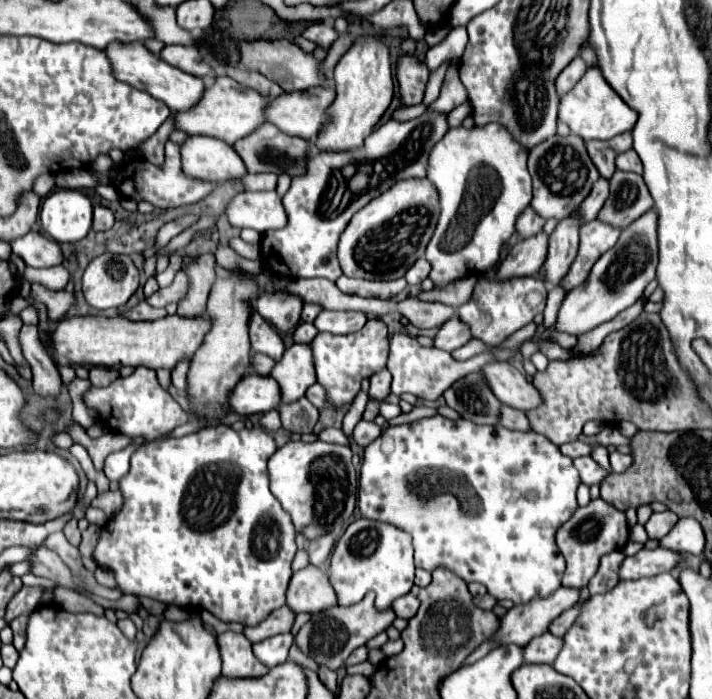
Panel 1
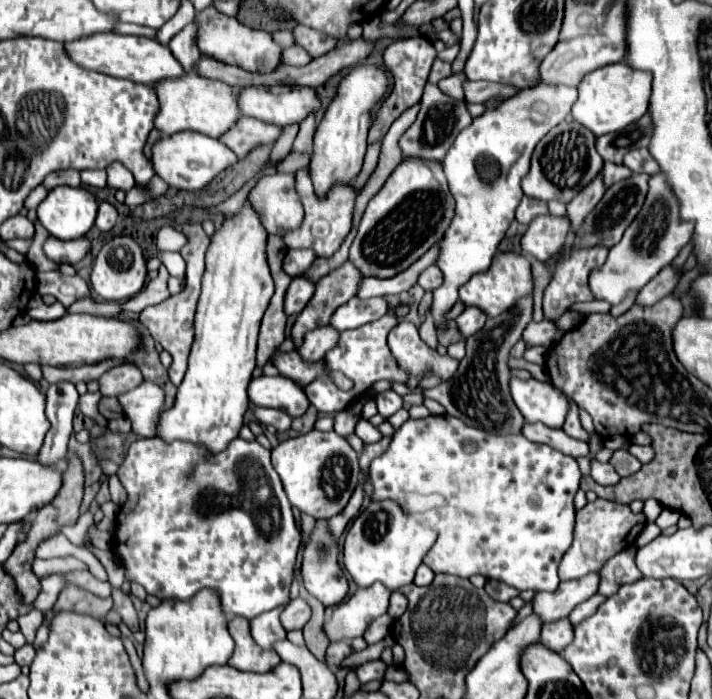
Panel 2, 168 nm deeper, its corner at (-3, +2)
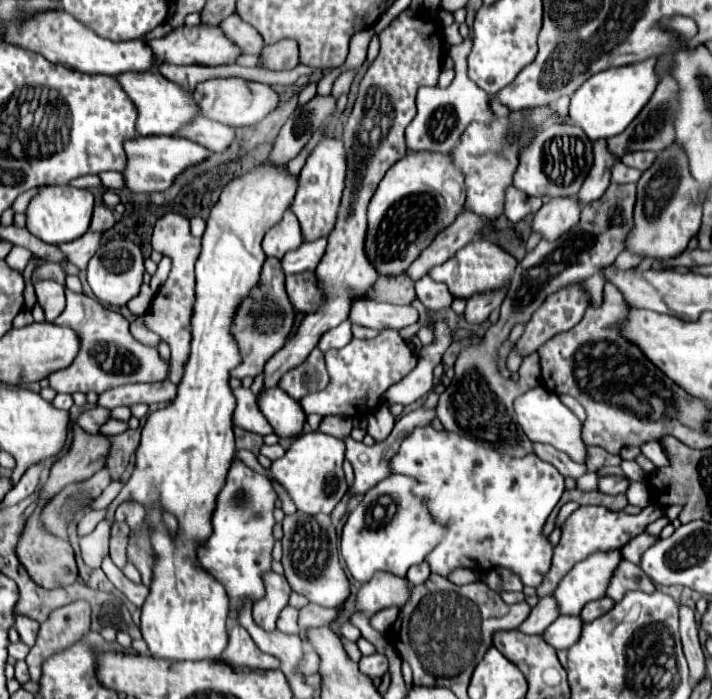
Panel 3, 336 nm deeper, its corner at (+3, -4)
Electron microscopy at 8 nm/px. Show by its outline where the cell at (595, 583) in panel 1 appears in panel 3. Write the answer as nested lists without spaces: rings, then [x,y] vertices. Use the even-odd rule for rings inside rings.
[[[622,559],[618,563],[618,567],[616,567],[616,571],[614,571],[612,579],[610,579],[610,583],[608,583],[606,597],[614,599],[614,601],[620,601],[626,591],[634,591],[634,589],[652,593],[654,585],[652,585],[652,581],[646,577],[646,573],[638,565]]]

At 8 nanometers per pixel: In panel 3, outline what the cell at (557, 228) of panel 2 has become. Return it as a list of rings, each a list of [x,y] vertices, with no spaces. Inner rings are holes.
[[[576,197],[550,199],[532,219],[532,233],[540,233],[544,241],[556,241],[580,219],[582,205]]]

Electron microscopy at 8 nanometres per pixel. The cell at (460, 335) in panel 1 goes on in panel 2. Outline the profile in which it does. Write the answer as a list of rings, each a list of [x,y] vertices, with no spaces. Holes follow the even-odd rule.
[[[470,305],[470,307],[466,307],[464,313],[456,319],[456,323],[458,323],[462,335],[464,335],[464,337],[470,337],[472,333],[476,333],[476,331],[482,329],[482,325],[486,323],[486,319],[488,319],[488,317],[486,317],[478,307]]]

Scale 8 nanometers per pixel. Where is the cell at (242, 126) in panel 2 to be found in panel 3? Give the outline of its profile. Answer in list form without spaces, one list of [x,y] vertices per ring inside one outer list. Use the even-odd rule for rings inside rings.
[[[206,117],[194,119],[188,127],[178,131],[178,135],[192,139],[194,143],[200,143],[214,153],[224,153],[224,149],[228,149],[236,137],[232,127],[212,121],[212,119],[206,119]]]

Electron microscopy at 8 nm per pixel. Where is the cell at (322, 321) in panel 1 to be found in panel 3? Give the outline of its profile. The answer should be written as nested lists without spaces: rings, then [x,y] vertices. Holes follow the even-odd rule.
[[[360,299],[352,305],[348,319],[352,325],[370,327],[376,331],[386,327],[402,329],[418,321],[418,311],[412,305],[394,305],[374,299]]]

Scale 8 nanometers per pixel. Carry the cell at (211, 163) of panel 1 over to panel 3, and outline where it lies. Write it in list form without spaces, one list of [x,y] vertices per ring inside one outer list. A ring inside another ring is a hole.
[[[136,137],[132,141],[124,143],[126,155],[128,155],[128,165],[124,169],[124,179],[126,187],[134,193],[156,193],[156,191],[166,191],[172,187],[172,183],[178,179],[180,173],[184,173],[188,167],[200,165],[206,161],[212,153],[184,137]]]

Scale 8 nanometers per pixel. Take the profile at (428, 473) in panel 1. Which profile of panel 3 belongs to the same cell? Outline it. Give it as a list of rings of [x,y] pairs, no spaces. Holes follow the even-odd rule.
[[[430,425],[416,427],[400,445],[390,461],[390,473],[408,475],[416,479],[422,489],[418,497],[426,503],[432,519],[446,527],[446,537],[436,545],[436,549],[426,557],[430,571],[442,577],[448,577],[456,569],[472,569],[478,573],[488,573],[494,567],[506,567],[520,577],[524,585],[538,587],[550,571],[554,545],[542,533],[544,523],[552,509],[558,505],[564,493],[564,477],[550,463],[538,459],[530,453],[526,457],[502,455],[500,451],[480,447],[472,439],[466,439],[458,433],[446,429],[438,431]]]

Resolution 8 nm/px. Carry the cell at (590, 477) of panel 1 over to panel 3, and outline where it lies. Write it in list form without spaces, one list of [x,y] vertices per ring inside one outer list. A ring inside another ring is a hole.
[[[612,475],[598,477],[598,491],[602,491],[602,493],[618,495],[618,493],[626,493],[626,489],[628,489],[626,477],[612,477]]]

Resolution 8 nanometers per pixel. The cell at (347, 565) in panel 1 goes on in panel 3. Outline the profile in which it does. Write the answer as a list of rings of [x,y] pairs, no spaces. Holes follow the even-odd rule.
[[[390,475],[370,489],[362,503],[348,515],[342,529],[340,553],[358,583],[370,581],[378,571],[406,577],[406,571],[422,563],[444,537],[444,527],[434,523],[422,499],[414,495],[416,487],[418,483],[406,475]]]

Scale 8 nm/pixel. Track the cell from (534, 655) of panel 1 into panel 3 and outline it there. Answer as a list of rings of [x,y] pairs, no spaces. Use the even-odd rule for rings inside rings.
[[[560,615],[544,633],[542,637],[546,639],[546,643],[550,643],[554,649],[568,649],[570,645],[574,645],[580,637],[582,631],[582,619],[580,617],[568,617],[568,615]]]

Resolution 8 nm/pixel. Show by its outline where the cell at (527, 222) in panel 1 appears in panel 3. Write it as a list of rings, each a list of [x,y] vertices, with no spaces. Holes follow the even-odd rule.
[[[510,187],[506,191],[506,207],[504,207],[504,215],[512,221],[518,223],[522,221],[526,215],[536,213],[542,207],[542,199],[538,197],[528,197],[522,191],[518,191],[516,187]]]

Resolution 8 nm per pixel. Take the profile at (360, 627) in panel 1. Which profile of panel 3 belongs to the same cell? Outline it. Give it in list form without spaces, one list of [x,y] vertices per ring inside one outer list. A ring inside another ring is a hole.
[[[376,573],[368,583],[360,587],[354,611],[372,617],[380,609],[402,607],[408,601],[408,587],[410,583],[406,579],[388,573]]]

